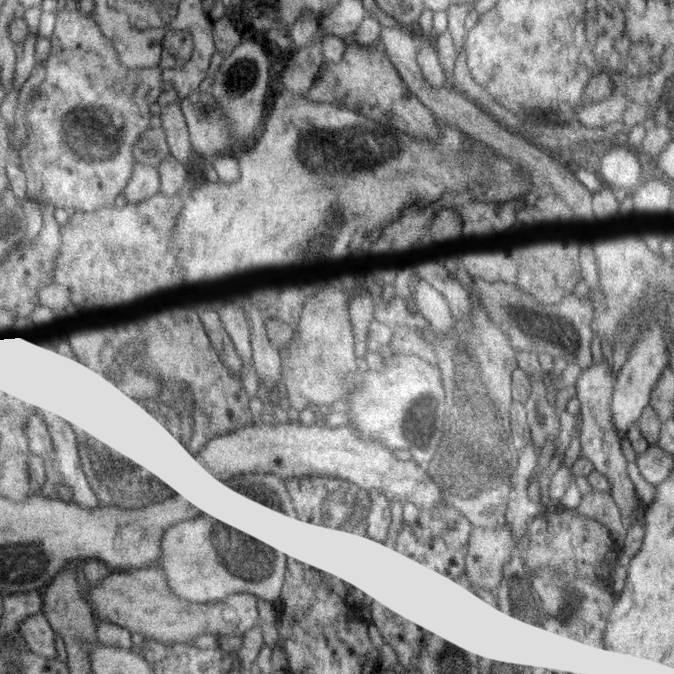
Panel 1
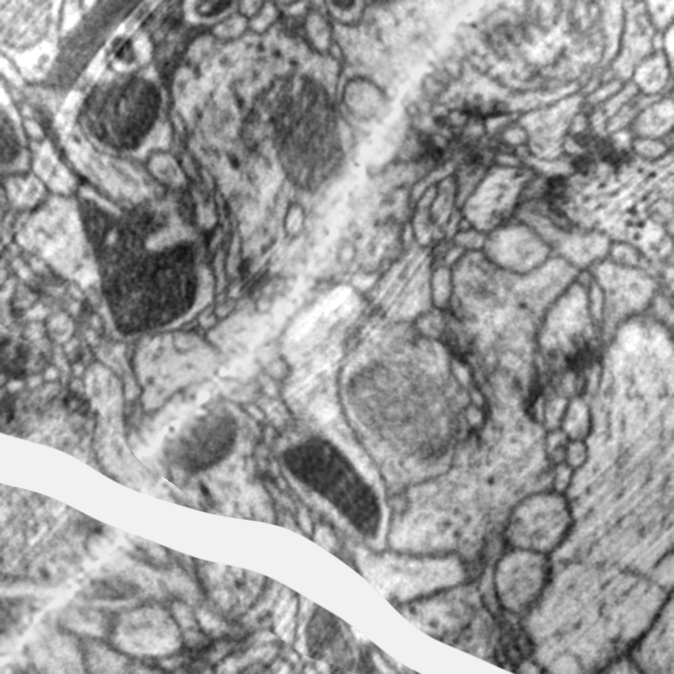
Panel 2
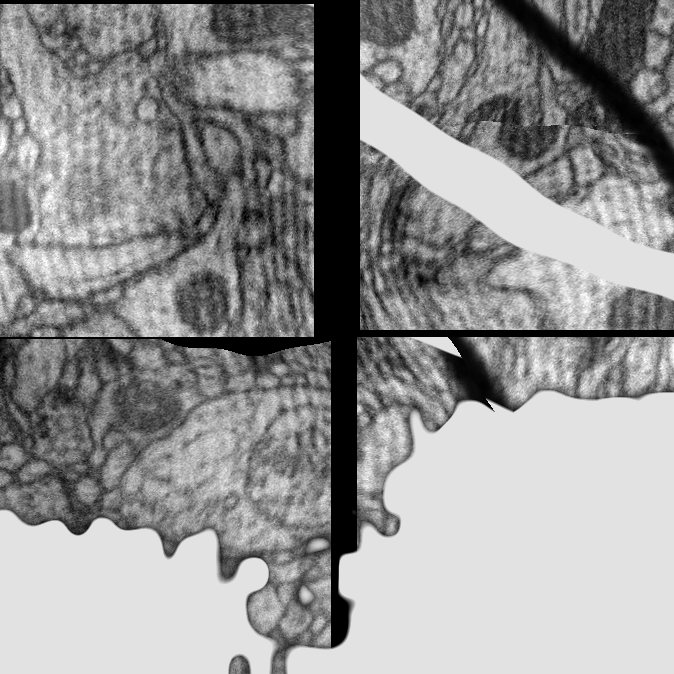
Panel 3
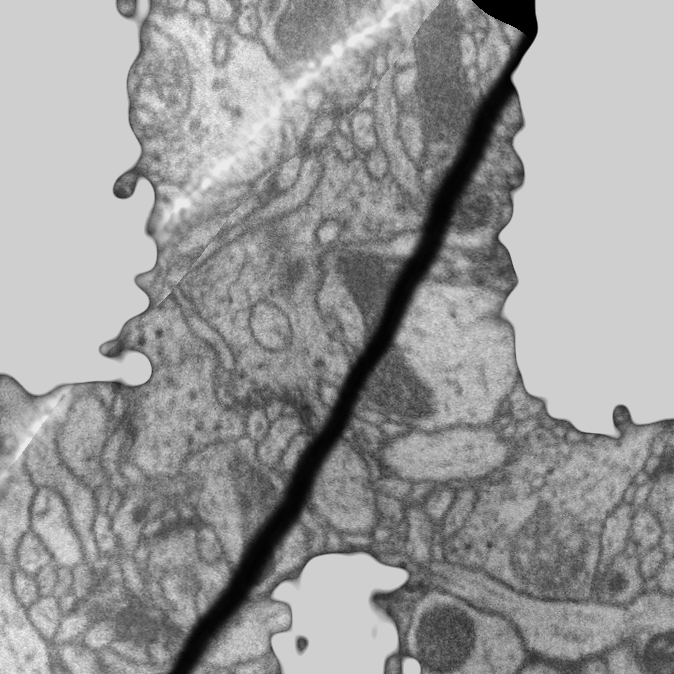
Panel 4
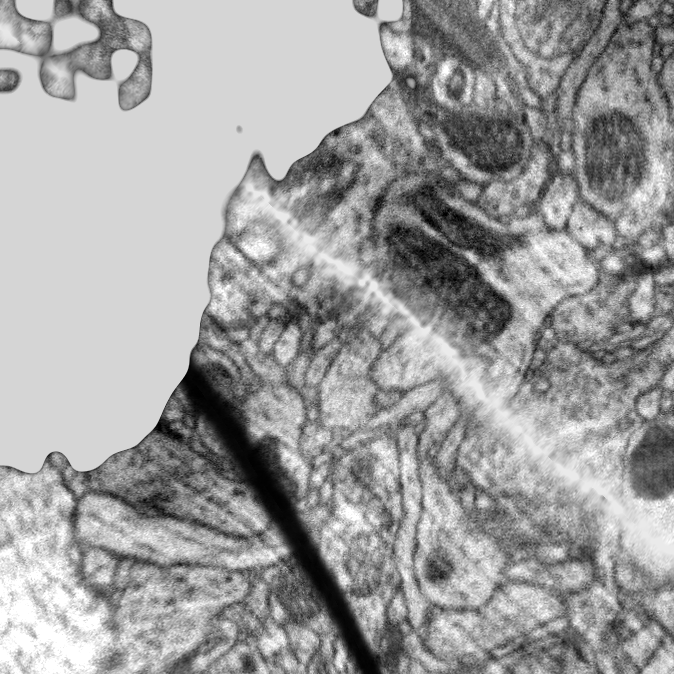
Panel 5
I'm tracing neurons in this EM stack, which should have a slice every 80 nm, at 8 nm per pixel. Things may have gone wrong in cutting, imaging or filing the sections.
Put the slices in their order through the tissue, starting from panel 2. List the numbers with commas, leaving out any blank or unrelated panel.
2, 5, 3, 4, 1

